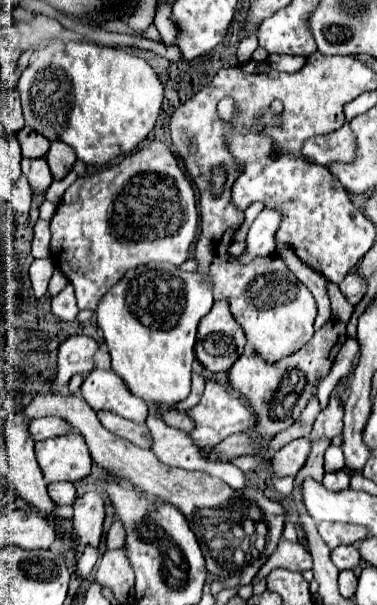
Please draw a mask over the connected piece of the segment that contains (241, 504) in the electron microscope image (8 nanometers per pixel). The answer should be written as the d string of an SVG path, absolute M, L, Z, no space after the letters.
M40 392L34 396L34 400L24 408L26 416L42 418L42 416L64 416L86 440L90 454L94 462L98 462L102 468L118 474L122 480L132 482L136 488L144 490L148 496L162 498L164 502L170 502L176 506L186 520L190 522L192 532L196 534L196 540L200 544L200 550L206 560L206 568L216 578L238 578L238 586L250 584L260 568L266 564L266 560L276 550L282 530L286 524L284 508L282 504L266 498L260 490L246 486L242 490L230 488L220 478L208 476L204 472L194 470L182 470L182 468L170 468L162 464L152 450L144 450L128 442L126 438L120 438L112 432L108 432L96 412L76 394L60 394L60 392Z

